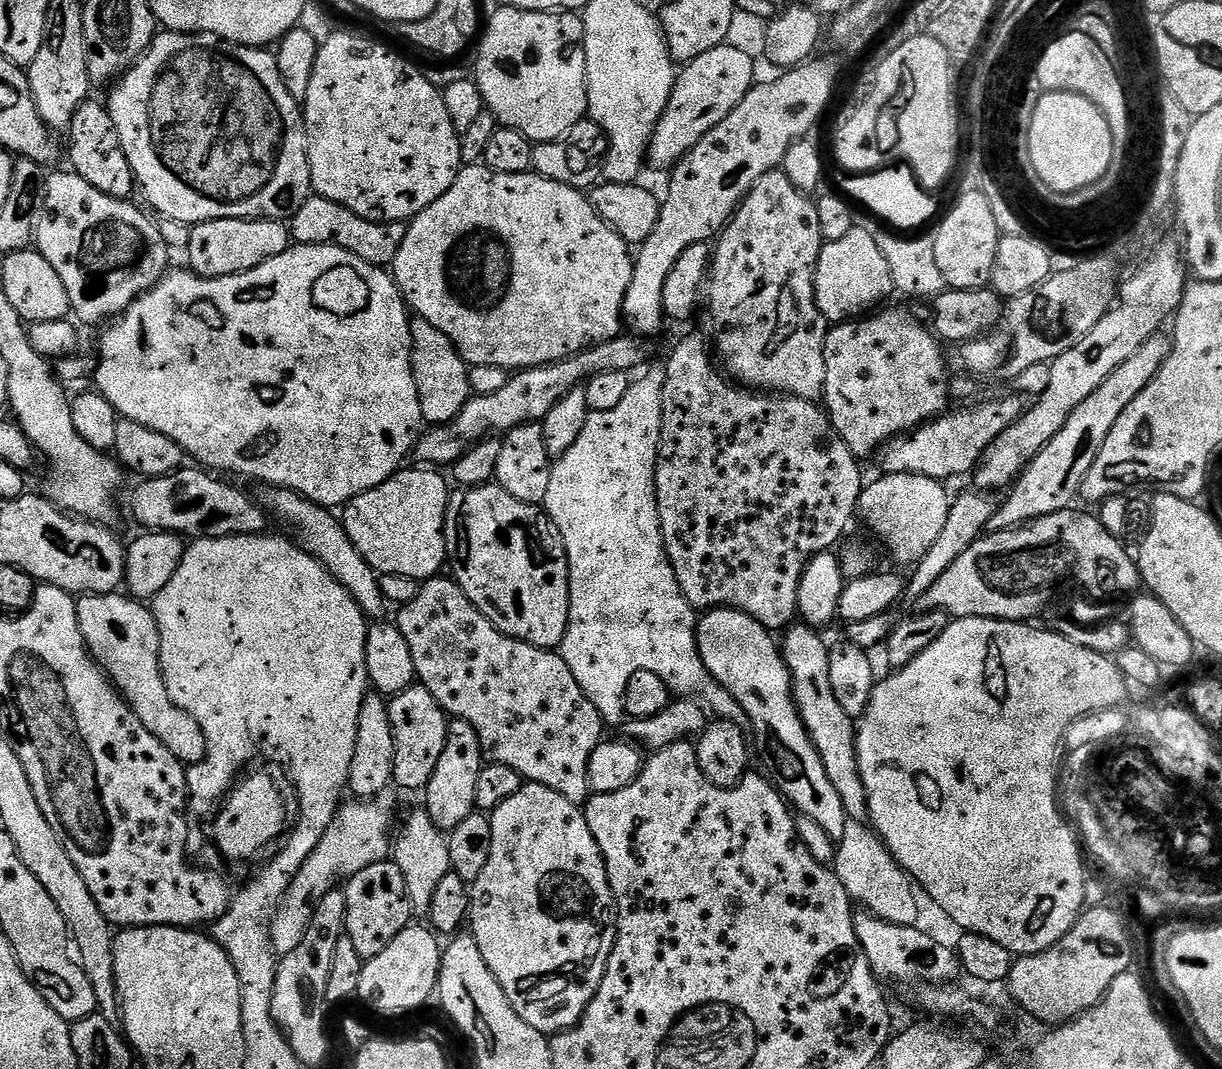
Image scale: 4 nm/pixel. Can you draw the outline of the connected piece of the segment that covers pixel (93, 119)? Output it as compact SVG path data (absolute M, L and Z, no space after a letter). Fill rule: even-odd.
M95 98L84 101L74 114L74 118L66 129L68 135L68 156L72 159L71 171L77 172L94 190L102 190L102 194L110 194L119 200L129 199L134 192L132 167L126 154L120 149L118 130L114 126L114 118L110 118L107 107Z

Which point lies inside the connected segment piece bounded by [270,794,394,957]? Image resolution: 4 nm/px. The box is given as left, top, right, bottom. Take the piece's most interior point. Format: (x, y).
(360, 835)

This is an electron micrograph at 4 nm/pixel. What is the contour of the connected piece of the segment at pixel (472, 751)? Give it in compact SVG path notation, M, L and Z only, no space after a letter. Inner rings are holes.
M449 719L442 758L438 758L438 766L434 766L434 774L422 792L423 807L440 829L450 830L458 826L458 822L466 822L466 818L477 811L474 794L478 790L478 774L483 760L484 752L480 749L474 726L465 720Z

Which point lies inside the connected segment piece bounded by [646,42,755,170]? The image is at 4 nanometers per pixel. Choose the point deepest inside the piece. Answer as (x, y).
(708, 87)

